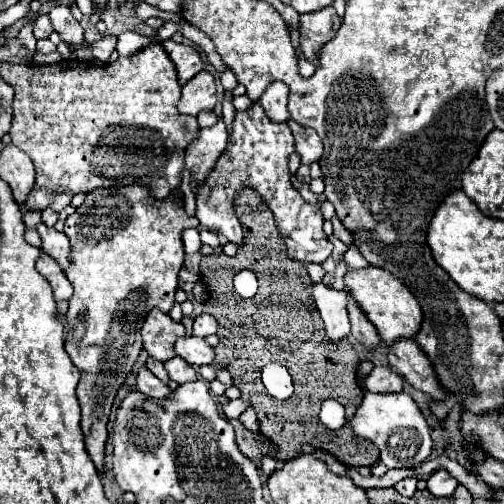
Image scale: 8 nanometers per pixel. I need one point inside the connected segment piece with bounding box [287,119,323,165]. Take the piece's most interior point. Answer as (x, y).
(307, 143)

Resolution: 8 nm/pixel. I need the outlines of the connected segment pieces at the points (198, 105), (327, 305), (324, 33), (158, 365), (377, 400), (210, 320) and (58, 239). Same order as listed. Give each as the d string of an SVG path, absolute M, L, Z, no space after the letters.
M197 73L185 87L179 101L179 113L199 115L201 111L213 111L217 105L217 89L211 73Z
M323 283L313 285L313 297L319 309L319 315L325 323L325 333L329 341L343 341L351 333L349 317L347 317L347 293L333 291Z
M333 7L305 13L299 17L299 49L303 59L319 65L319 49L327 39L331 39L341 25L341 19Z
M149 359L149 361L147 361L147 369L149 369L155 377L159 377L163 383L167 383L167 381L169 381L167 371L165 371L165 367L163 367L163 363L161 363L161 361L157 361L157 359Z
M365 391L363 403L351 419L351 425L357 435L371 439L379 447L381 461L389 469L417 469L431 455L433 441L429 435L429 425L415 401L407 393L377 395Z
M201 313L199 317L195 317L195 321L193 321L193 335L195 337L207 337L213 333L217 333L215 317L211 317L207 313Z
M39 223L37 231L43 241L41 249L65 269L69 265L69 239L63 233L59 233L55 227L47 227L45 223Z

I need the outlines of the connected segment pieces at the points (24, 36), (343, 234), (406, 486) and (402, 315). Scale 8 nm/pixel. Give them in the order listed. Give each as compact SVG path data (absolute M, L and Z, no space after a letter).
M31 13L31 17L29 17L29 21L23 25L23 29L19 31L19 35L17 35L17 39L31 51L31 53L35 53L35 43L37 43L37 39L33 39L33 21L37 19L37 15L35 13Z
M333 217L331 221L333 221L333 235L337 235L343 243L351 245L351 243L353 243L353 235L343 227L343 223L341 223L337 217Z
M407 477L407 479L399 481L399 483L395 483L395 489L397 489L401 495L405 495L405 497L413 497L415 491L417 491L415 485L417 485L417 479L415 479L415 477Z
M367 267L359 271L347 271L345 275L345 285L347 291L357 299L369 321L375 325L379 331L381 341L387 345L399 341L399 339L413 339L421 327L423 321L423 311L413 293L389 271L379 269L379 267Z

